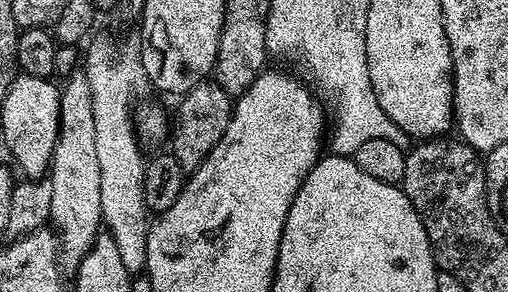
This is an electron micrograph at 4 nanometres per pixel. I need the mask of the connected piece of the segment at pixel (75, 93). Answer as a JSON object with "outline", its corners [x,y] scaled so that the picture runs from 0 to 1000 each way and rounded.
{"outline":[[[163,247],[134,264],[116,315],[116,476],[100,538],[96,620],[104,630],[100,760],[120,805],[120,897],[146,932],[203,774],[199,575],[191,565],[191,466],[183,452],[183,315]]]}

